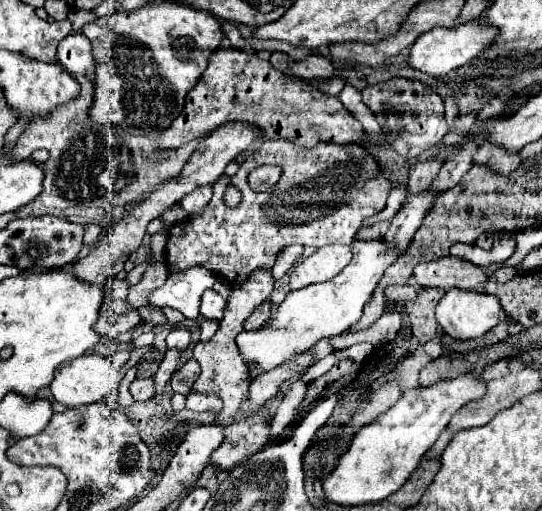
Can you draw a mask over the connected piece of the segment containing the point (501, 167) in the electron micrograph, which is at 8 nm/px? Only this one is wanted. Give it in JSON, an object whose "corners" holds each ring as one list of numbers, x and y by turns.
{"corners":[[484,141,474,155,474,163,488,165,498,173,512,173,522,163,522,159,518,153,506,153,506,149,490,145,490,141]]}

